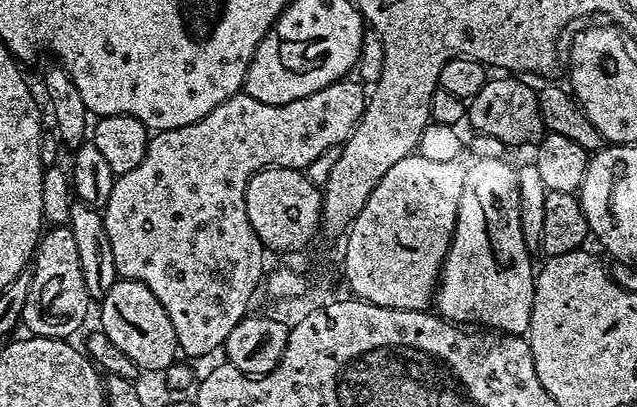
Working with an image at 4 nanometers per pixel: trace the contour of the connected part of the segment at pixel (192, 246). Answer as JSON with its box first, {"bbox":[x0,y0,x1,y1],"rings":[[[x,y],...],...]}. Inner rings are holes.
{"bbox":[101,81,365,355],"rings":[[[340,81],[313,93],[304,99],[289,101],[285,105],[269,105],[257,101],[253,96],[240,93],[230,95],[217,109],[213,109],[201,121],[193,125],[185,125],[181,129],[169,129],[152,134],[147,140],[145,155],[141,157],[141,163],[135,169],[129,169],[129,173],[118,176],[113,185],[113,193],[109,193],[109,201],[101,209],[103,216],[103,228],[109,239],[109,249],[113,251],[113,261],[115,262],[116,272],[122,278],[132,279],[149,289],[157,301],[169,313],[169,321],[173,321],[173,329],[177,333],[179,350],[187,355],[207,355],[210,351],[218,352],[223,346],[223,342],[233,333],[233,325],[237,325],[243,320],[244,315],[248,314],[251,298],[255,295],[255,290],[259,287],[259,278],[263,275],[263,255],[265,248],[260,243],[257,233],[247,216],[247,183],[259,171],[267,167],[294,167],[305,169],[321,153],[325,153],[334,147],[342,148],[347,142],[355,126],[359,124],[359,119],[363,116],[365,106],[365,91],[358,82]]]}

